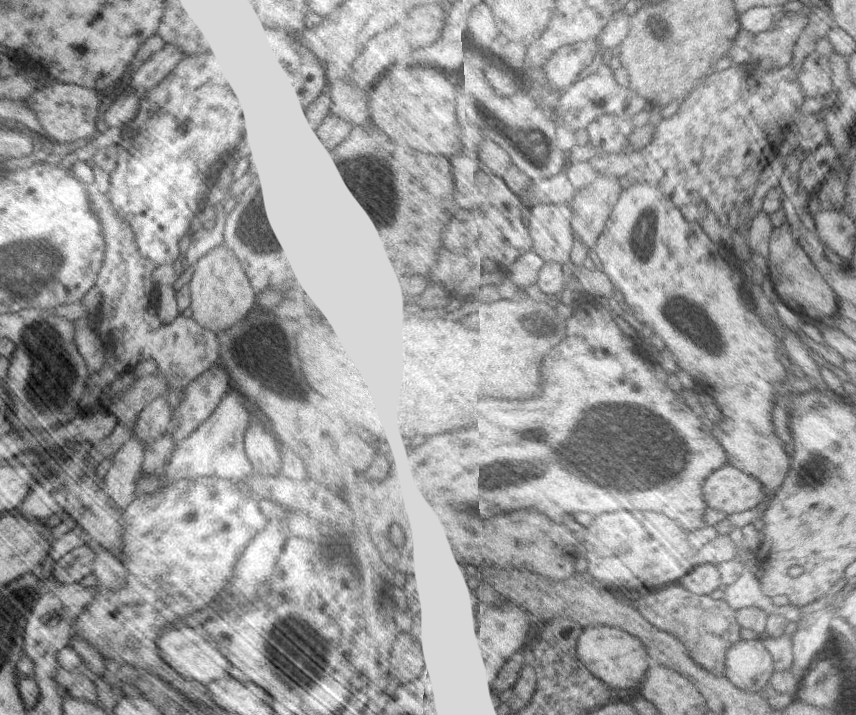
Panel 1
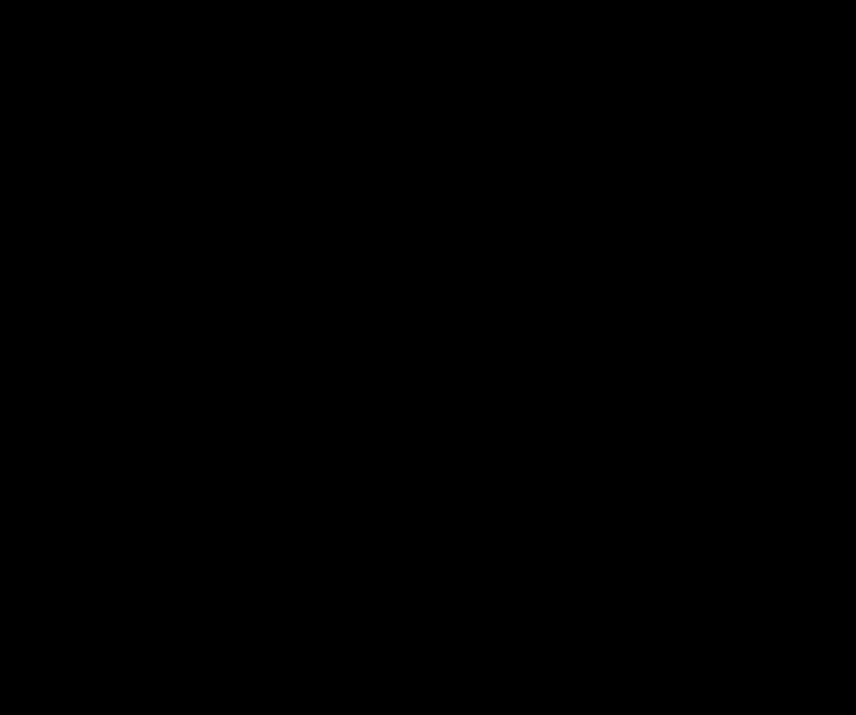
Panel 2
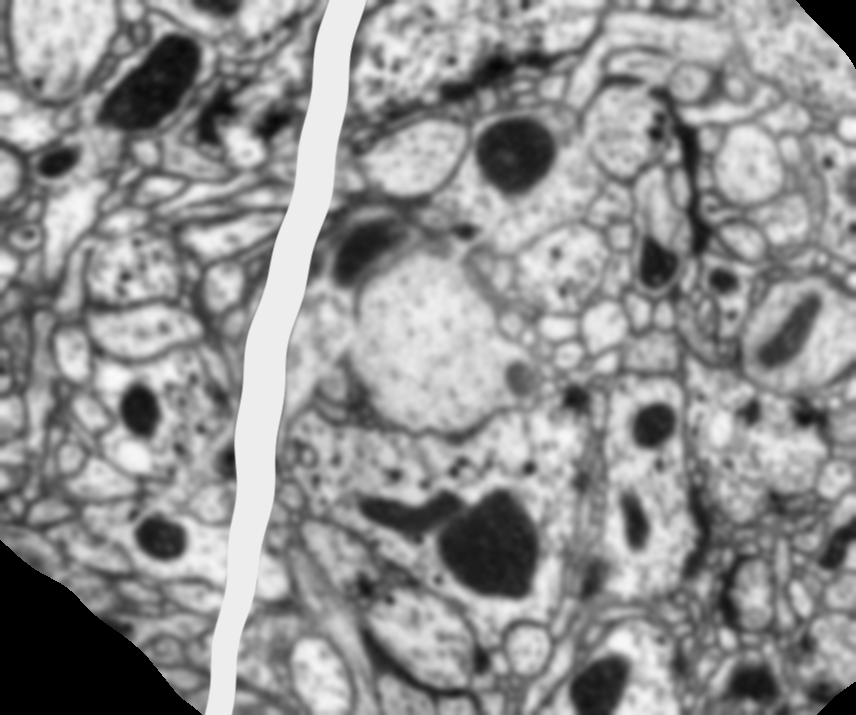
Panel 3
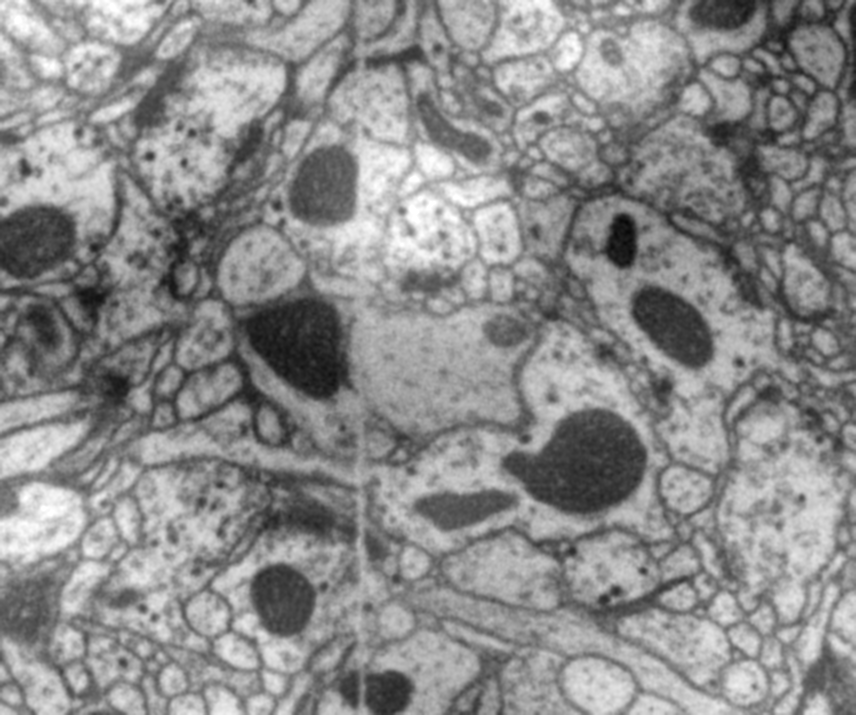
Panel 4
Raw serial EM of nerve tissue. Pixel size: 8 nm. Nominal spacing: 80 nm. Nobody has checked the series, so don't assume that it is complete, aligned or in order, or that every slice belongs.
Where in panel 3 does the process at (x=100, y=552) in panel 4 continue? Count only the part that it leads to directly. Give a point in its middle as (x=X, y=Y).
(x=25, y=236)

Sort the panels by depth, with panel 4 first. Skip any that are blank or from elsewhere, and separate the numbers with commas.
4, 1, 3

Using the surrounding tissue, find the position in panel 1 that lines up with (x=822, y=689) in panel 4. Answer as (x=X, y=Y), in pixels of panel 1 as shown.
(x=823, y=668)

